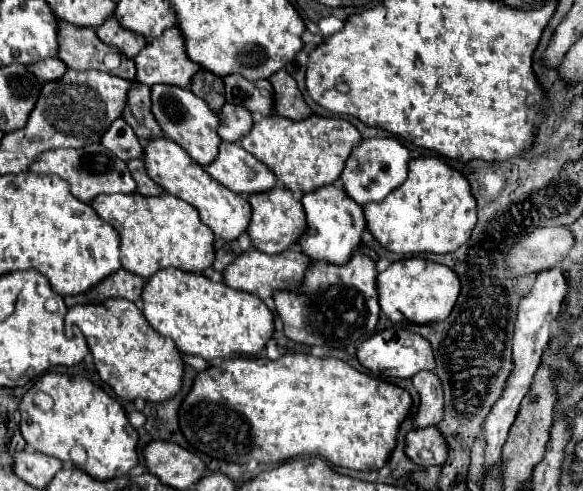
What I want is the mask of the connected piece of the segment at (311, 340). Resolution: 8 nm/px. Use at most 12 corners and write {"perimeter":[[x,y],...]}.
{"perimeter":[[313,262],[275,294],[285,336],[357,346],[381,316],[375,262]]}

